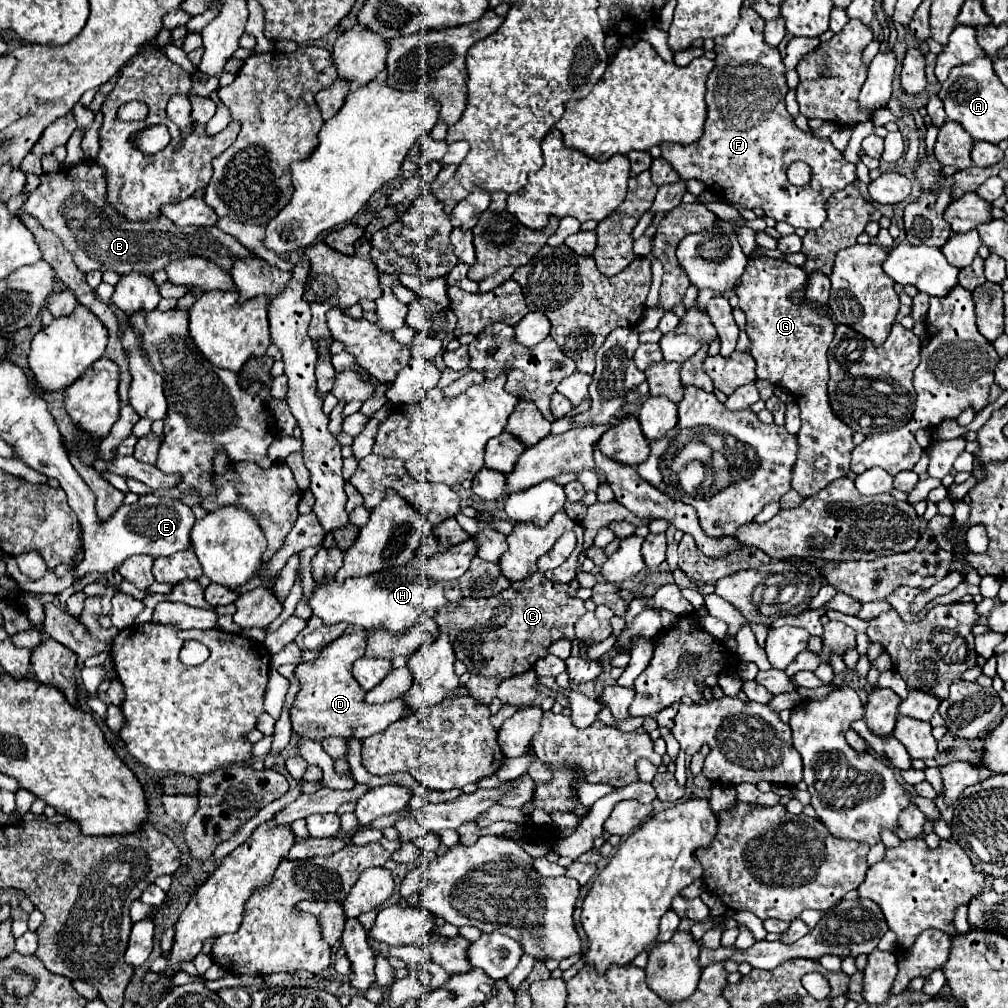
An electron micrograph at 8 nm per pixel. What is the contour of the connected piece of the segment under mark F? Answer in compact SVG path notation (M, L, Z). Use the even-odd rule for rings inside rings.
M748 6L742 8L740 22L736 30L728 36L716 38L716 66L708 76L708 90L706 90L706 104L708 104L708 120L704 126L704 134L698 142L694 142L688 148L672 148L672 144L662 144L662 158L668 160L674 170L680 174L682 180L696 178L708 186L714 194L724 198L730 204L742 206L742 208L756 208L760 206L766 216L774 218L776 222L788 222L794 228L820 228L826 220L826 202L828 198L846 188L856 180L856 166L846 162L840 150L834 148L834 144L828 138L820 138L816 134L806 134L800 128L796 128L794 118L786 112L784 96L788 92L786 86L786 70L782 64L782 58L778 54L778 48L770 48L764 44L762 36L764 20ZM792 162L806 162L812 168L812 182L798 188L792 186L786 178L786 170Z

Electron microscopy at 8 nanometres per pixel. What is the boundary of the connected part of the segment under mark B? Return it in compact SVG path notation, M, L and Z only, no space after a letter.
M92 160L74 168L62 168L56 174L42 174L40 186L28 196L22 212L34 216L44 230L54 232L82 272L112 270L120 276L130 272L152 276L178 258L200 256L230 274L236 258L256 258L252 250L244 248L234 236L216 226L178 228L166 216L152 222L126 222L114 208L108 206L104 170Z

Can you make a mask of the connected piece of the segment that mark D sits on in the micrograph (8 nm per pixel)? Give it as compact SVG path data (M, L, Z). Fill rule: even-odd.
M350 632L328 644L316 660L296 666L294 676L300 682L300 690L290 706L292 734L296 738L310 738L314 742L322 742L330 736L364 740L376 732L386 730L392 722L404 716L406 706L402 700L386 704L364 704L366 690L360 690L360 684L356 684L350 672L352 664L364 654L364 648L366 632Z

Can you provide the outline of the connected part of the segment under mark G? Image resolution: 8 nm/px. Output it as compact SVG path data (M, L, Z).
M764 256L764 258L750 258L748 260L748 266L740 278L738 288L736 288L736 296L740 300L738 308L742 308L746 314L746 334L752 340L750 354L756 360L756 376L790 390L796 398L796 404L800 406L802 426L800 426L800 432L796 434L798 454L796 454L796 464L792 468L792 488L802 498L808 498L808 496L814 496L816 492L820 492L822 488L826 488L830 482L844 478L850 472L850 452L854 448L854 444L852 444L854 432L852 432L852 428L848 428L844 422L840 422L832 414L832 408L828 402L828 392L826 392L826 384L828 384L826 352L828 352L828 346L834 338L832 312L828 306L816 306L808 300L802 300L800 304L796 304L792 300L792 294L804 292L804 288L808 288L808 274L800 266Z

